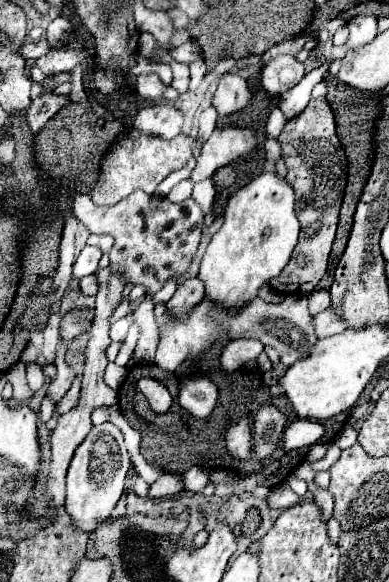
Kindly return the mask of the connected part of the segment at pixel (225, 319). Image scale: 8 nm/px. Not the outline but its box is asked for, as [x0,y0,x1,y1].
[156,295,316,371]

